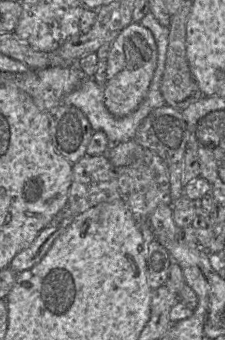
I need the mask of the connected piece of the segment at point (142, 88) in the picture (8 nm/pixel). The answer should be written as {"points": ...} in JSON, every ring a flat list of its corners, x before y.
{"points":[[132,22,113,41,107,58,104,104,116,118,122,118,137,109,148,93,157,67,157,44,152,32,140,23]]}

